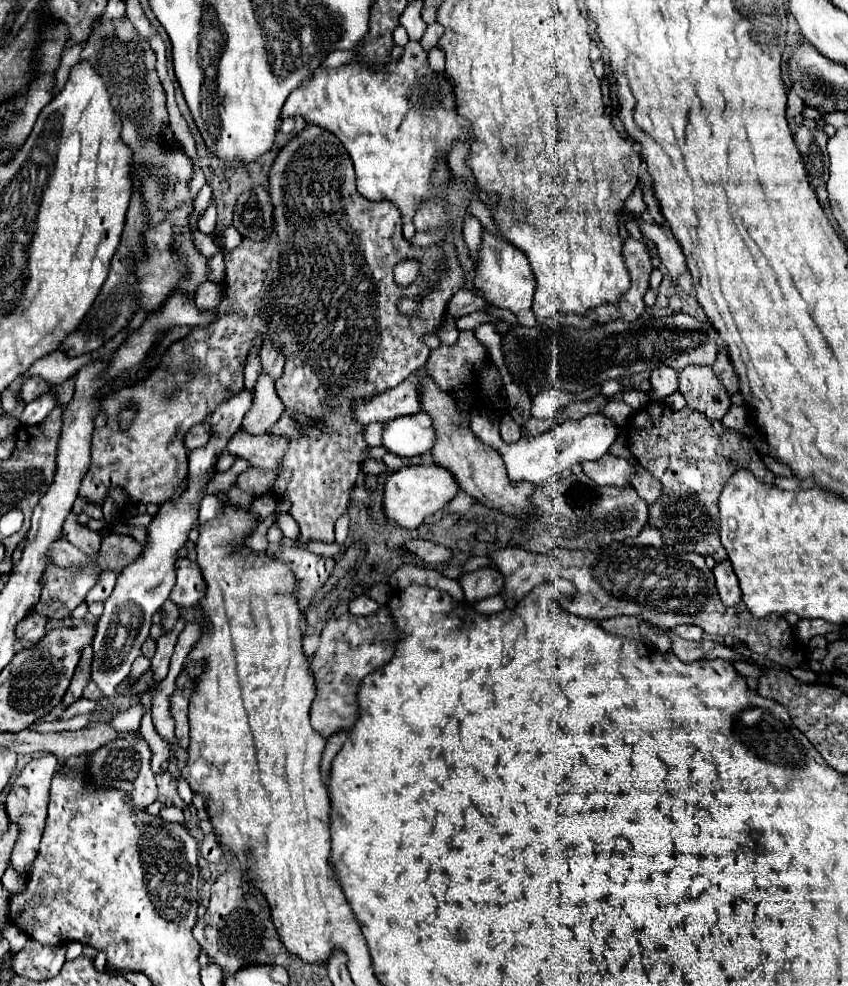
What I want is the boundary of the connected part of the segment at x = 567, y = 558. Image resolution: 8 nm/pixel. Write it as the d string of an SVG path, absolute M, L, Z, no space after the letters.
M646 523L636 537L610 543L592 551L566 551L552 549L546 555L532 555L520 547L498 549L488 555L490 565L504 575L504 599L522 601L538 583L554 581L558 577L574 583L574 595L562 595L562 607L578 617L618 617L632 615L662 629L676 625L698 625L712 637L732 635L740 639L750 651L764 655L768 661L782 667L796 667L796 641L792 627L782 615L754 617L740 601L734 607L722 605L714 575L706 567L704 557L698 553L678 553L662 541L660 529Z

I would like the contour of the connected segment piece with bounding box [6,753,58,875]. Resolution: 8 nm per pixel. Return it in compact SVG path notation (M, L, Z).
M48 753L42 757L32 759L22 773L12 781L10 793L6 797L6 811L10 815L10 821L14 821L18 827L22 827L22 833L18 835L18 841L14 843L12 849L12 865L20 875L26 875L30 871L30 865L34 861L34 855L38 853L38 845L40 845L40 837L42 837L42 829L46 823L46 809L48 809L48 793L50 793L50 781L52 775L58 767L58 759L56 755Z

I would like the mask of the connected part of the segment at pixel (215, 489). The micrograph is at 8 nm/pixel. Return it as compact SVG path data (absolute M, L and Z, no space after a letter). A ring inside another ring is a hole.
M240 459L240 463L238 463L238 465L233 465L226 472L221 473L214 468L214 479L211 479L210 483L208 483L206 491L204 491L204 495L217 494L218 492L229 490L234 485L238 475L250 467L252 467L252 465L249 461Z

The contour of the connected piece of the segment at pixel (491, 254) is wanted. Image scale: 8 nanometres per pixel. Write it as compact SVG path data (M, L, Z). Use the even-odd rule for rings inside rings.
M484 231L482 237L482 251L478 257L478 269L474 279L476 289L482 293L482 297L488 303L494 303L496 307L504 307L512 313L520 313L522 309L532 309L532 297L534 297L534 275L530 265L526 265L524 253L514 247L508 241L496 239L494 235Z

